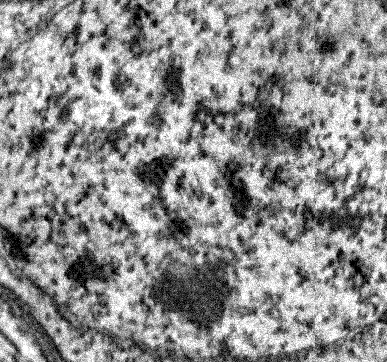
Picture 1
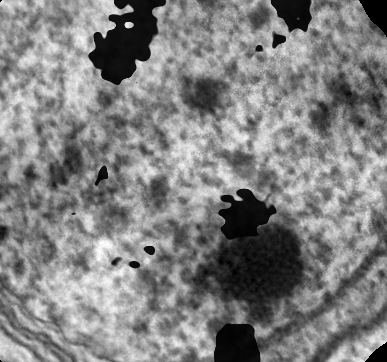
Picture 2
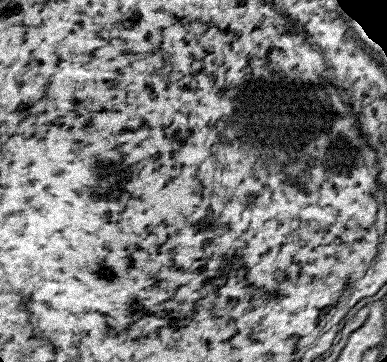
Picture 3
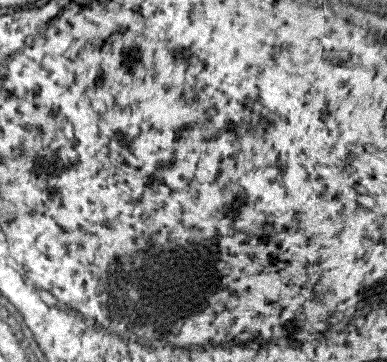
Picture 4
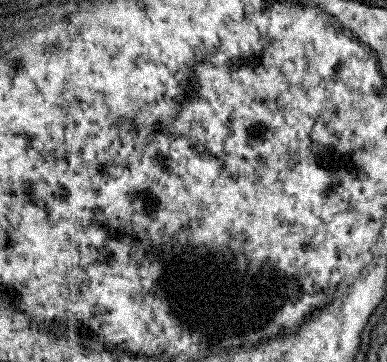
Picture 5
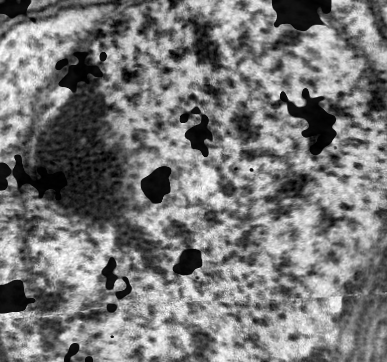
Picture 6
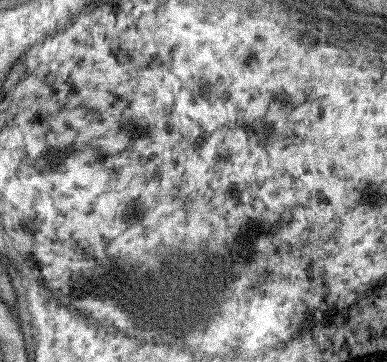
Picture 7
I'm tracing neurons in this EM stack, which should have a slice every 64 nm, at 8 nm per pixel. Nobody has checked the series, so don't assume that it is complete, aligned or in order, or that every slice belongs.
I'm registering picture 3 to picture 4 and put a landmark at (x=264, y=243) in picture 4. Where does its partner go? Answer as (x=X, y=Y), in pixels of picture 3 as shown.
(x=192, y=87)

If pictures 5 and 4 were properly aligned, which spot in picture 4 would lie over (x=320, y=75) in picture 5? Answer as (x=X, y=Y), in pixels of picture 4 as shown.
(x=64, y=79)

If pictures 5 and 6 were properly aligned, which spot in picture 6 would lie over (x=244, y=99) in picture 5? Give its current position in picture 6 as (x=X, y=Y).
(x=279, y=137)

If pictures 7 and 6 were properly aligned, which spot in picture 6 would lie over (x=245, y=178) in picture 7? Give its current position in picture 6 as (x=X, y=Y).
(x=195, y=241)

